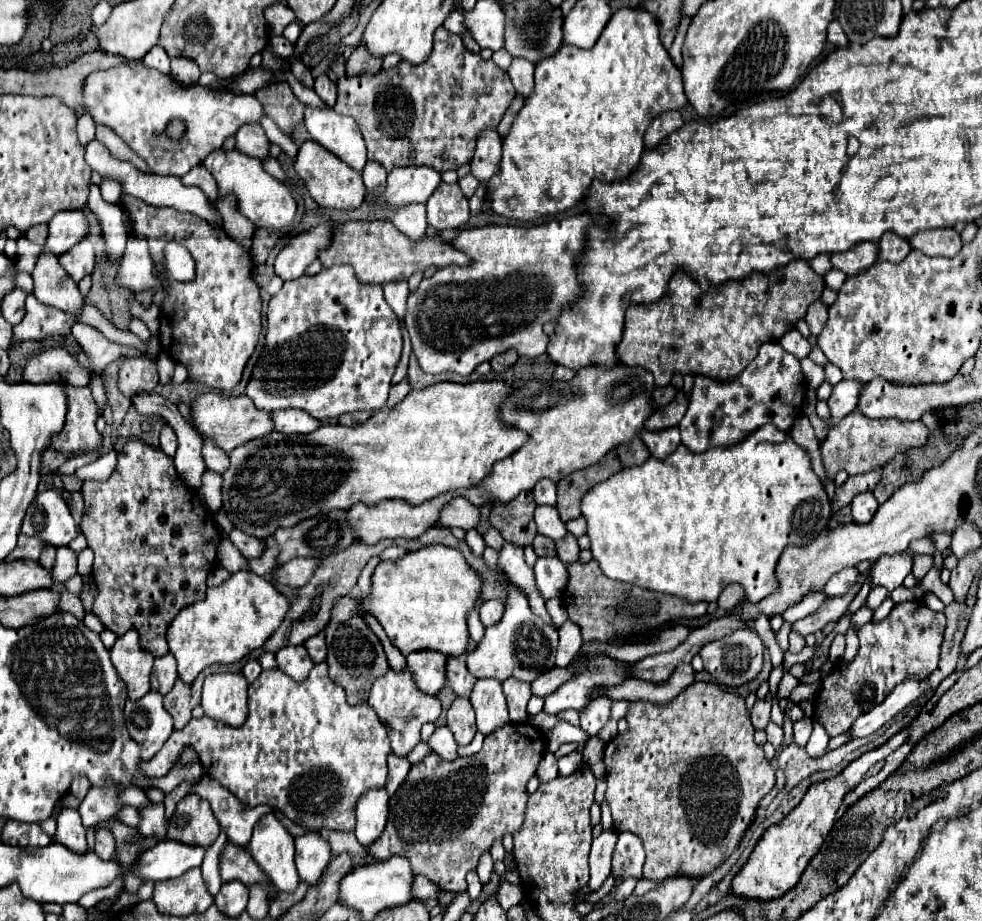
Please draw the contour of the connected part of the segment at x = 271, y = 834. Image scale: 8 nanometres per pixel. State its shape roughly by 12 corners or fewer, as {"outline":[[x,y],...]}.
{"outline":[[275,814],[259,818],[247,850],[277,890],[299,876],[293,836]]}

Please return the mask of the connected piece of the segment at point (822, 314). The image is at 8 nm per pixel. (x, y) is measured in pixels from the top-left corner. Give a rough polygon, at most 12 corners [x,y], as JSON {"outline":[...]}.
{"outline":[[815,300],[805,316],[813,336],[827,322],[827,306]]}

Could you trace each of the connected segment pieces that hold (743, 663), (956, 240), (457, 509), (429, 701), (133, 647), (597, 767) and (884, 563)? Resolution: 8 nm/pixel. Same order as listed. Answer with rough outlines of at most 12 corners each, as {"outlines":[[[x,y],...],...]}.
{"outlines":[[[755,630],[705,644],[705,670],[725,686],[751,682],[763,666]],[[955,228],[917,232],[913,250],[927,256],[955,256],[961,238]],[[465,498],[441,512],[439,526],[477,528],[481,512]],[[409,670],[377,678],[367,704],[407,756],[441,702]],[[137,632],[119,636],[111,664],[139,700],[150,689],[153,656],[141,650]],[[591,764],[599,782],[595,800],[601,804],[605,794],[605,764]],[[907,552],[877,560],[871,588],[891,592],[911,572]]]}

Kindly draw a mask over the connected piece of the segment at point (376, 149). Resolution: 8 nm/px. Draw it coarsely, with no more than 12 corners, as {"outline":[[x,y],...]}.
{"outline":[[437,28],[431,56],[341,76],[367,160],[471,162],[515,88]]}

